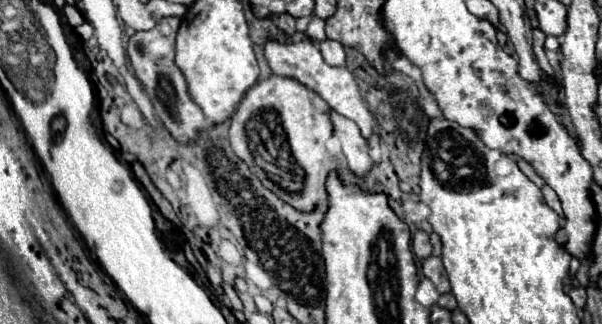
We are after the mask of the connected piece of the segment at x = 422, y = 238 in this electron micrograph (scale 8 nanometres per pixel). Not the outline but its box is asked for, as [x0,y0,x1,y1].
[411,230,433,260]

